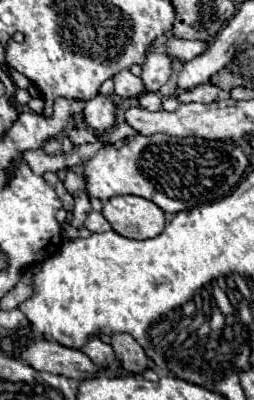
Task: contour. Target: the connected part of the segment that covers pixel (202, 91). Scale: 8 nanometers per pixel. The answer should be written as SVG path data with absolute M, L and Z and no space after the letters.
M199 84L197 88L191 88L191 90L185 90L177 96L179 102L187 104L187 102L203 102L203 104L209 104L209 102L217 102L217 100L227 100L229 94L223 92L221 88L213 86L213 84Z

